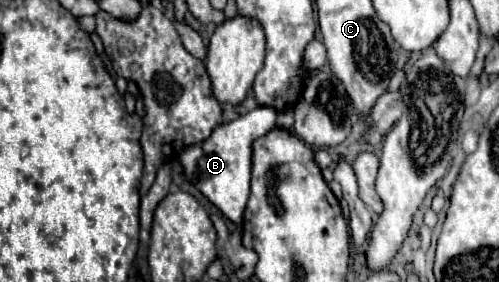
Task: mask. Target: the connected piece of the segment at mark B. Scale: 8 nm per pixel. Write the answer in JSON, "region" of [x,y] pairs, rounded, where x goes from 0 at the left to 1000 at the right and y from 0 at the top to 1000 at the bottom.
{"region":[[[513,379],[509,394],[477,415],[473,429],[437,443],[425,479],[361,543],[361,585],[373,635],[425,720],[449,770],[469,791],[485,791],[485,762],[501,691],[501,613],[505,613],[505,507],[553,450],[553,394],[545,379]]]}

